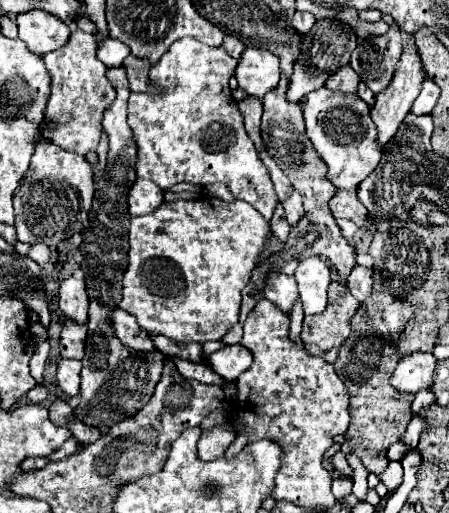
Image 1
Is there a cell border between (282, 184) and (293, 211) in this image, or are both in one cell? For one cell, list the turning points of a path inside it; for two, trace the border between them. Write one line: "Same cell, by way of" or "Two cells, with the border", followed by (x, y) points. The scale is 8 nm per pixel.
Two cells, with the border (279, 201), (284, 201), (284, 198), (290, 196), (290, 194), (293, 191)

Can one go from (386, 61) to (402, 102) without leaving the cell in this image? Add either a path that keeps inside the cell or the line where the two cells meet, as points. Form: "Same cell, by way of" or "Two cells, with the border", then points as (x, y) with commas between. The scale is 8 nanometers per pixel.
Two cells, with the border (376, 95), (384, 91), (384, 88), (387, 88), (390, 80), (392, 80), (405, 42)

